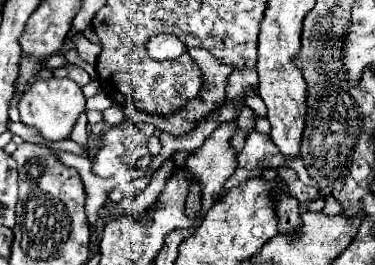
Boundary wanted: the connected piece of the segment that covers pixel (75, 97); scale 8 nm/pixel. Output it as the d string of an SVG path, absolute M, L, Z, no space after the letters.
M38 79L28 87L28 91L22 95L18 103L20 121L26 127L36 129L46 141L62 141L70 137L78 115L84 111L84 103L86 99L82 95L82 89L72 79Z

